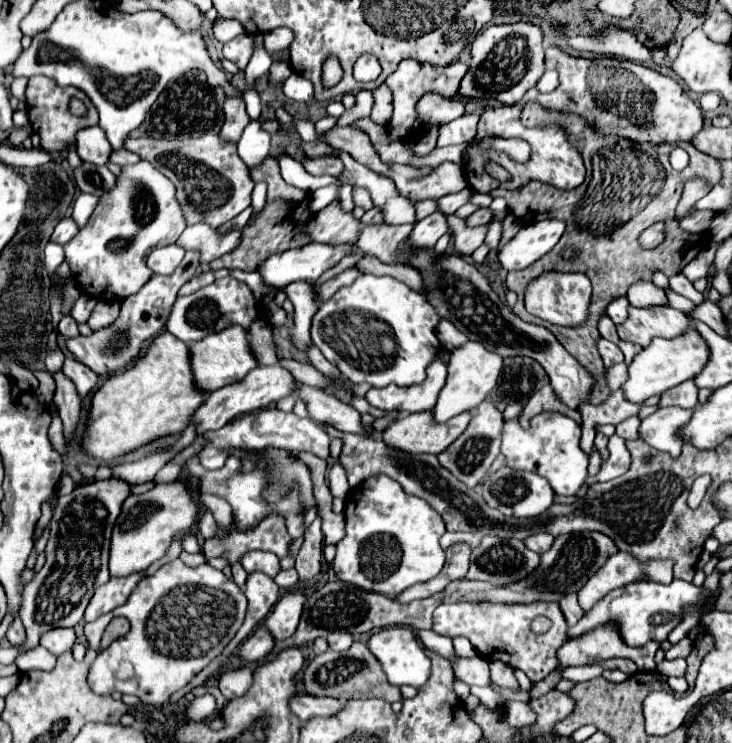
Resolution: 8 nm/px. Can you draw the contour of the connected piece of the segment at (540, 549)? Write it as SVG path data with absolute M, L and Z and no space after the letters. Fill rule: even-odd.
M538 533L538 535L528 537L524 543L526 543L528 549L532 549L532 551L536 551L536 553L546 553L546 551L552 547L554 537L552 537L550 533Z

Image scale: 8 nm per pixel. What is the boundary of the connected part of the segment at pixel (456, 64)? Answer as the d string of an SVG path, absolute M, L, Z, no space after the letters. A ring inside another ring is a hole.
M404 59L398 69L386 79L386 85L392 89L394 95L394 115L386 127L388 131L388 139L390 141L410 141L414 139L420 131L422 131L422 123L416 117L416 103L422 95L426 93L438 93L444 95L444 99L452 99L458 93L460 81L466 75L468 65L462 61L452 61L444 67L438 65L426 65L426 63L418 63L414 59Z

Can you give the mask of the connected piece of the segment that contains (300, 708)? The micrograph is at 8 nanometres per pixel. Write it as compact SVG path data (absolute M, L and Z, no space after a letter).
M298 693L294 695L294 699L290 701L290 709L294 709L294 715L298 715L298 719L302 723L306 723L308 719L312 719L314 715L334 715L340 711L344 703L332 697L312 697L306 693Z

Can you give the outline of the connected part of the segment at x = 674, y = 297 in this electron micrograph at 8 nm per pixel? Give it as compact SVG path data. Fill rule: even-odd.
M670 289L664 290L666 291L670 307L676 308L687 314L690 314L696 308L696 305L689 299L675 293Z

